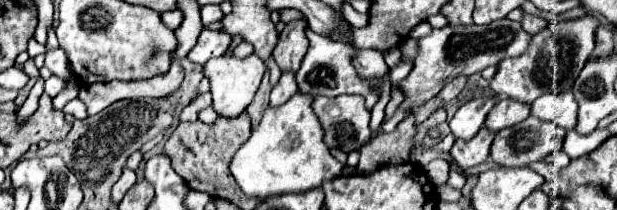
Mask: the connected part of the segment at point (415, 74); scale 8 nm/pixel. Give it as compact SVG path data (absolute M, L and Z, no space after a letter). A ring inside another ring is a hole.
M495 20L487 26L445 26L431 30L429 36L419 38L417 42L417 58L413 62L413 70L405 80L397 84L397 88L403 92L405 100L399 104L395 114L383 122L383 132L393 132L401 120L405 120L409 114L413 114L421 104L431 100L439 94L439 90L457 76L471 76L475 72L485 70L487 66L495 66L503 58L519 56L529 46L529 34L521 28L519 22L513 20Z

